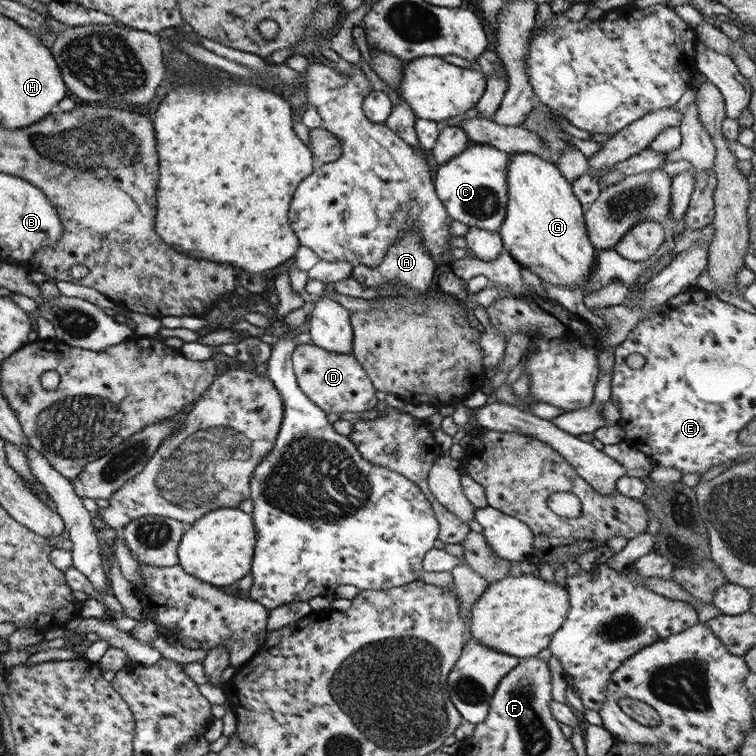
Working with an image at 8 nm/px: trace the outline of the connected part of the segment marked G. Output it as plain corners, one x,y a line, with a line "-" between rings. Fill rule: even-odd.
508,153
506,166
507,202
498,233
506,251
515,262
536,274
541,281
570,289
584,287
595,266
596,249
589,242
583,212
586,207
573,196
570,182
565,180
555,163
531,153

